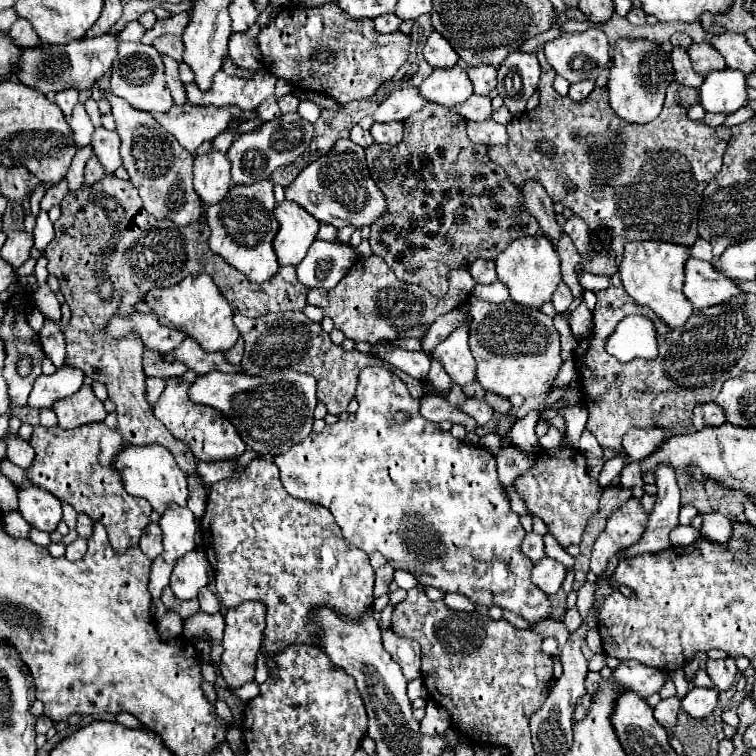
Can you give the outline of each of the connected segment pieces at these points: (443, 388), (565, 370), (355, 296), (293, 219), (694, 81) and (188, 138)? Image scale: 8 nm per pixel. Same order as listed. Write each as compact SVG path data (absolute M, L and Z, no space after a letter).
M432 363L432 369L428 373L428 383L432 385L432 389L436 393L446 393L446 391L450 391L452 379L448 379L448 373L440 367L440 363Z
M564 361L564 363L562 363L562 369L560 369L560 373L558 373L556 381L554 381L554 387L552 387L550 391L554 391L554 389L560 389L560 387L564 387L566 383L572 383L574 379L576 379L574 361Z
M372 255L368 259L358 259L350 273L330 291L326 289L310 289L308 291L308 303L324 309L326 317L334 321L334 327L340 329L346 337L354 341L396 341L406 337L424 337L428 327L444 313L464 305L474 289L474 281L468 273L468 269L452 269L450 275L450 289L442 299L432 297L428 291L424 291L418 285L410 285L400 281L386 261L378 255Z
M282 201L274 207L278 233L272 241L280 265L298 265L318 233L318 221L312 219L298 203Z
M674 47L670 51L670 59L672 59L672 65L674 65L674 77L680 85L684 85L684 87L700 87L702 85L704 79L700 75L696 75L696 71L692 69L686 49Z
M186 103L184 107L174 105L166 113L152 113L156 121L172 133L182 147L186 147L195 158L196 149L202 141L212 141L218 133L222 133L232 117L250 119L252 113L232 109L232 107L196 107Z

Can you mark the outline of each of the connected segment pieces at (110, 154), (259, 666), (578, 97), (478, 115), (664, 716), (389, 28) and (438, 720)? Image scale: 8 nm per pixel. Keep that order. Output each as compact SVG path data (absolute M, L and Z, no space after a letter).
M104 127L96 129L96 133L92 137L92 147L94 147L94 153L96 153L100 165L104 167L106 175L114 175L114 171L118 167L122 167L122 159L118 153L118 147L120 147L118 133L108 131Z
M260 651L258 653L258 659L256 659L256 677L254 677L254 681L258 683L258 685L262 685L270 677L270 673L268 673L268 659L264 657L264 653Z
M580 81L580 83L570 85L568 97L574 99L574 101L582 101L582 99L586 99L590 95L592 89L594 89L594 81Z
M472 95L472 99L468 99L468 103L456 107L454 111L460 113L468 121L486 121L486 119L490 119L490 113L492 113L490 97Z
M676 695L662 699L656 709L654 709L654 717L660 725L664 725L666 729L670 729L676 723L676 715L680 711L680 699Z
M386 13L386 15L380 15L374 19L374 29L380 33L396 33L400 23L402 23L400 17L396 17L394 13Z
M428 701L426 715L420 721L420 733L422 735L440 735L450 727L450 715L444 711L438 703Z

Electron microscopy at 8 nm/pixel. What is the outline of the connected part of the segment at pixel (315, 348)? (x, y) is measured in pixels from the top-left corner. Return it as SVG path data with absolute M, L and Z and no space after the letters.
M300 311L268 313L258 319L234 315L234 323L246 343L244 357L240 363L244 373L266 375L282 369L310 373L318 381L318 401L322 401L328 407L328 413L332 415L340 415L342 411L346 411L350 399L354 397L360 367L378 365L378 357L372 357L370 353L360 353L358 349L344 351L342 345L332 343L328 333L322 331L320 323L310 321Z

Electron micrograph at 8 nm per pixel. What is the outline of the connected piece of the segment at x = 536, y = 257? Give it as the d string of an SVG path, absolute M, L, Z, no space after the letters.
M544 235L520 239L520 241L516 239L506 247L504 253L498 255L496 273L498 279L508 287L512 301L526 307L540 309L544 303L552 301L552 293L560 283L560 257L554 245L550 243L550 239Z

